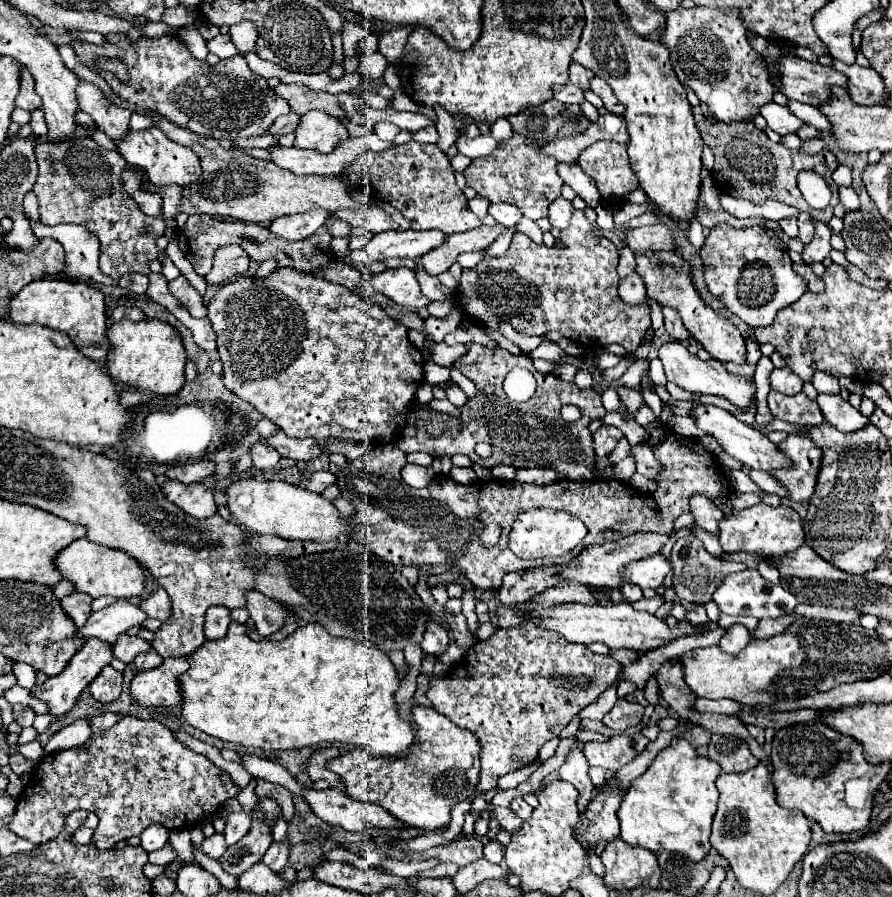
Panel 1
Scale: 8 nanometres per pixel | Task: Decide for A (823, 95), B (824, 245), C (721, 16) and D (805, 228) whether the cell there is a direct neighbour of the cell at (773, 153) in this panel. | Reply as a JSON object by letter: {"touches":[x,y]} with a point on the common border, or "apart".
{"A":"apart","B":{"touches":[820,221]},"C":{"touches":[730,122]},"D":{"touches":[808,213]}}

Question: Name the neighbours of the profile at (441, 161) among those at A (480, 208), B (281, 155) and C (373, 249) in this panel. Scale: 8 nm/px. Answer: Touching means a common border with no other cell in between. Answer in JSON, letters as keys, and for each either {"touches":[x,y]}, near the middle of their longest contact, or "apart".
{"A":{"touches":[473,211]},"B":{"touches":[365,153]},"C":{"touches":[430,228]}}

